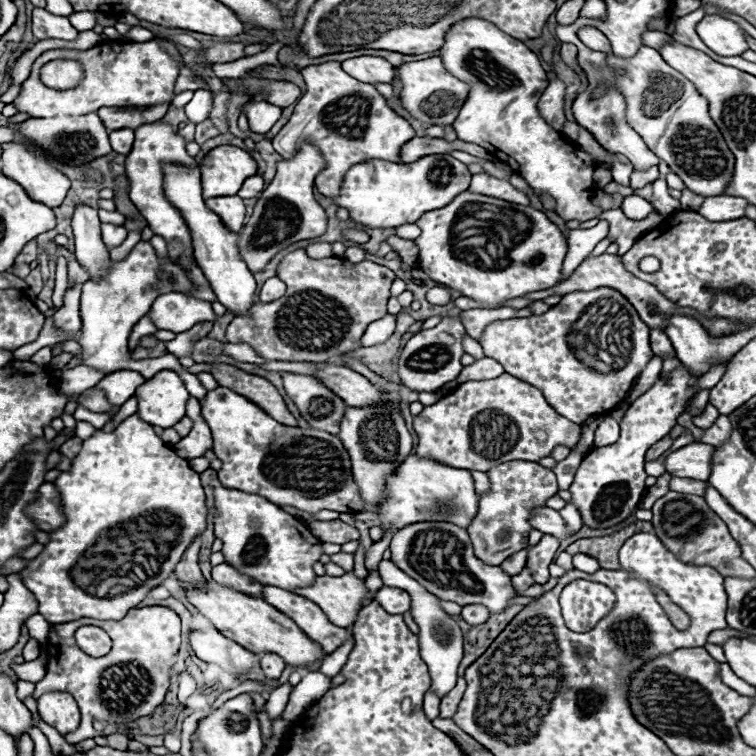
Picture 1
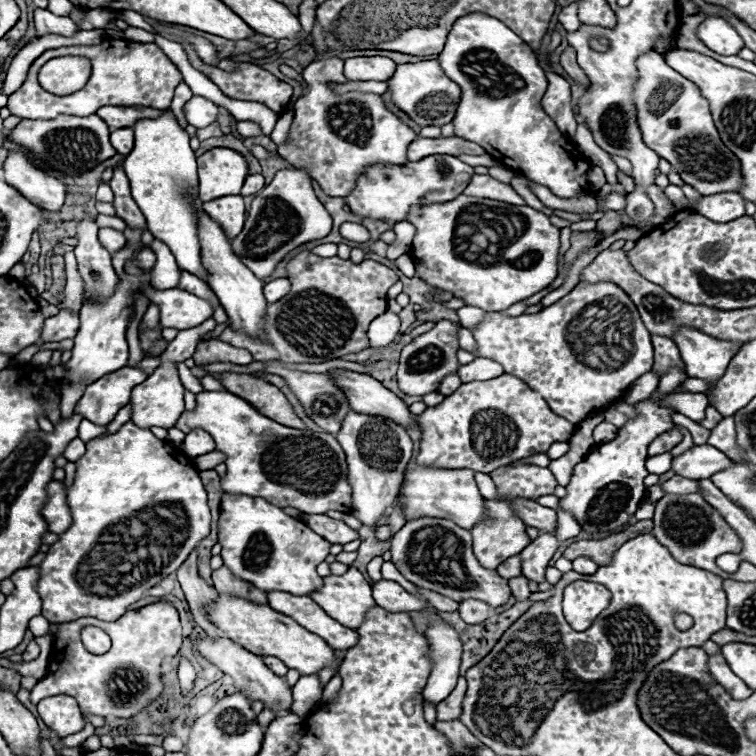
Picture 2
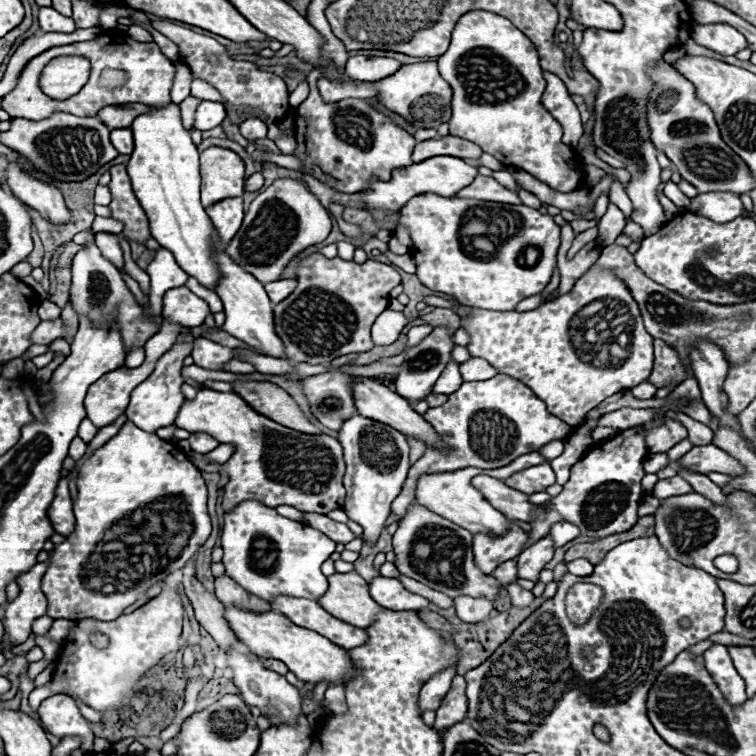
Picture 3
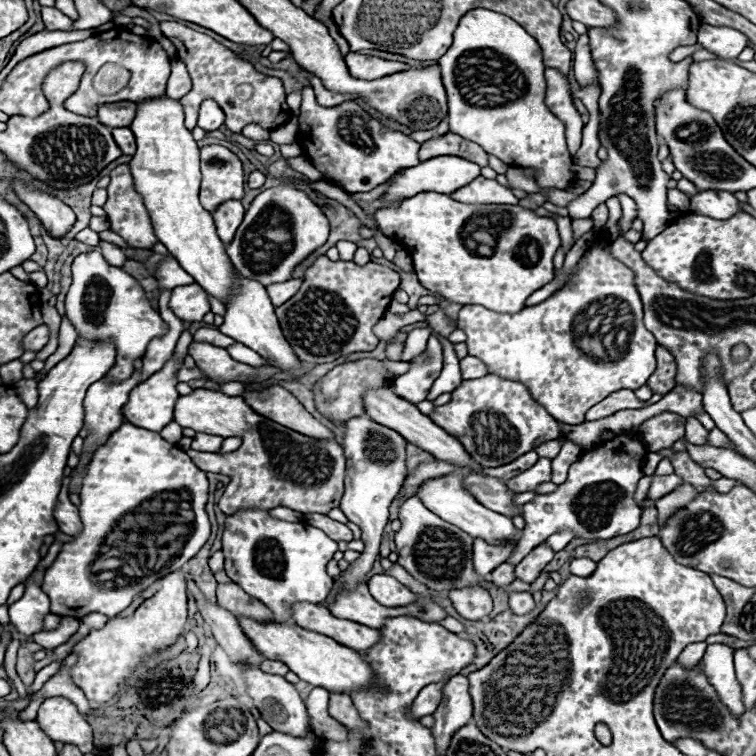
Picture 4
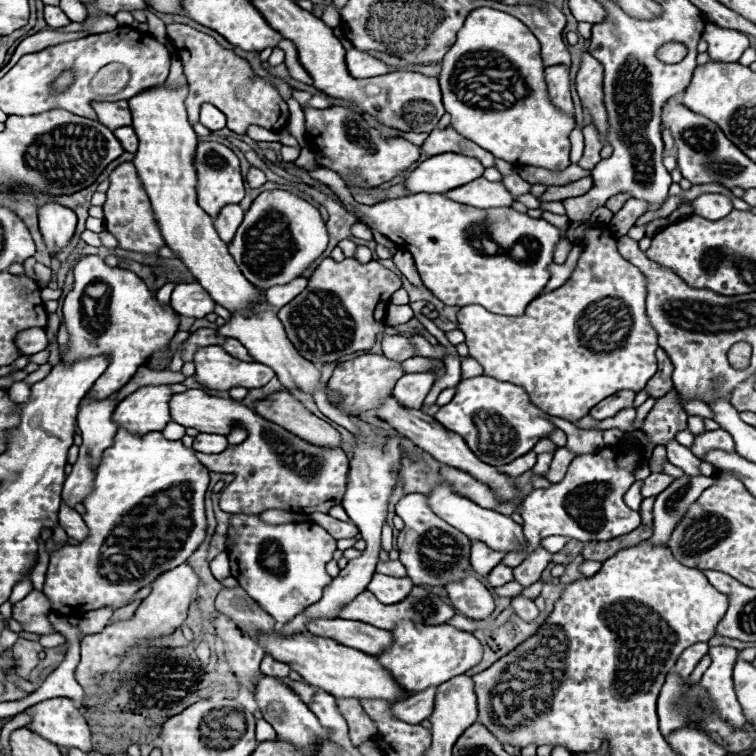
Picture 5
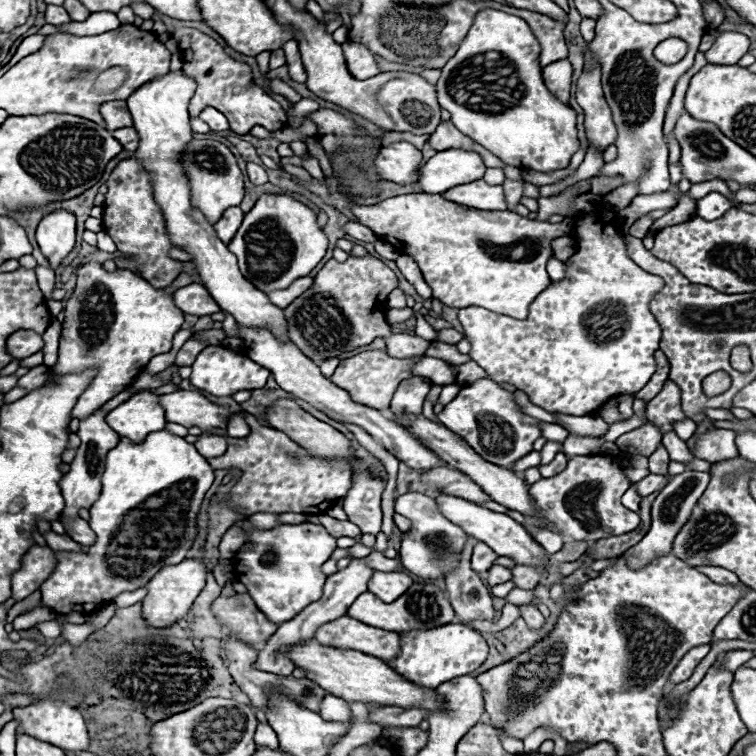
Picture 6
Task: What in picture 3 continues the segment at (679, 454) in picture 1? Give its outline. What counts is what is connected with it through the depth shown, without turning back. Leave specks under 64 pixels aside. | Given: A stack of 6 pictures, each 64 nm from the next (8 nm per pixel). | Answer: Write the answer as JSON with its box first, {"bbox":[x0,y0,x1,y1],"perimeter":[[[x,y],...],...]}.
{"bbox":[680,444,746,476],"perimeter":[[[706,444],[706,446],[694,446],[688,454],[684,454],[680,458],[680,464],[686,466],[688,470],[694,472],[722,472],[726,476],[744,476],[746,474],[746,466],[742,466],[736,458],[732,458],[728,452],[720,450],[714,444]]]}

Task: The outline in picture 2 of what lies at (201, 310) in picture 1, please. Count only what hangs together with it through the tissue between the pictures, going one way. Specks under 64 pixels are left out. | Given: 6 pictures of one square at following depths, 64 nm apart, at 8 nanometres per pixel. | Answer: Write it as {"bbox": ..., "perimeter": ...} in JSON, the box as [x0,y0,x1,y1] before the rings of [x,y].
{"bbox":[141,282,212,330],"perimeter":[[[145,282],[141,291],[152,302],[156,302],[160,306],[162,328],[186,330],[192,326],[200,326],[204,320],[208,320],[212,316],[210,302],[206,302],[186,290],[170,288],[170,290],[154,292],[151,285]]]}

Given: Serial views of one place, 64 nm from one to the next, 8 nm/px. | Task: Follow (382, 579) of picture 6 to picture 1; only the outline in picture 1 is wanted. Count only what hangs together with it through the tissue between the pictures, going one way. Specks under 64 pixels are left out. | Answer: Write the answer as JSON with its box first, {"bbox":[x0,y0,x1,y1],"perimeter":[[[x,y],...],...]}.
{"bbox":[374,586,412,614],"perimeter":[[[382,586],[382,588],[376,592],[374,600],[378,600],[378,602],[382,604],[382,608],[384,608],[386,612],[390,612],[390,614],[404,614],[404,612],[408,612],[410,606],[412,606],[410,596],[408,596],[404,590],[392,588],[392,586]]]}

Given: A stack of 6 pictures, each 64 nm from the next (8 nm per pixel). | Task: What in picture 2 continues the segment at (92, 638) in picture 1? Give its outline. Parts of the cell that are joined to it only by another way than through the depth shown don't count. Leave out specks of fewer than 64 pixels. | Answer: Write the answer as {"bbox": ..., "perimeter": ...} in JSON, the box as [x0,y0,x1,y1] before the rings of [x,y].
{"bbox":[82,626,110,654],"perimeter":[[[88,626],[82,630],[82,642],[92,654],[104,654],[110,648],[110,638],[98,627]]]}

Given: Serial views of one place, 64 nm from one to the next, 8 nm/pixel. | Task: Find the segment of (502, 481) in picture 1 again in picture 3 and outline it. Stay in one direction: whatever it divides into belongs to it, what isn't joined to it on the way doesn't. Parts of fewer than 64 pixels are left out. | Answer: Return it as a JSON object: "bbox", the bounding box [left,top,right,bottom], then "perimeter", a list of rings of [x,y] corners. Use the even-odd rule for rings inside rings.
{"bbox":[474,462,554,574],"perimeter":[[[542,462],[538,466],[530,466],[526,470],[520,470],[512,474],[510,478],[504,480],[506,486],[520,490],[522,494],[534,494],[534,492],[544,492],[550,484],[554,484],[554,474],[548,462]],[[510,524],[510,530],[502,536],[476,534],[474,562],[484,574],[492,574],[492,570],[496,570],[496,566],[500,566],[502,562],[516,558],[526,540],[528,540],[526,532],[516,524]]]}

